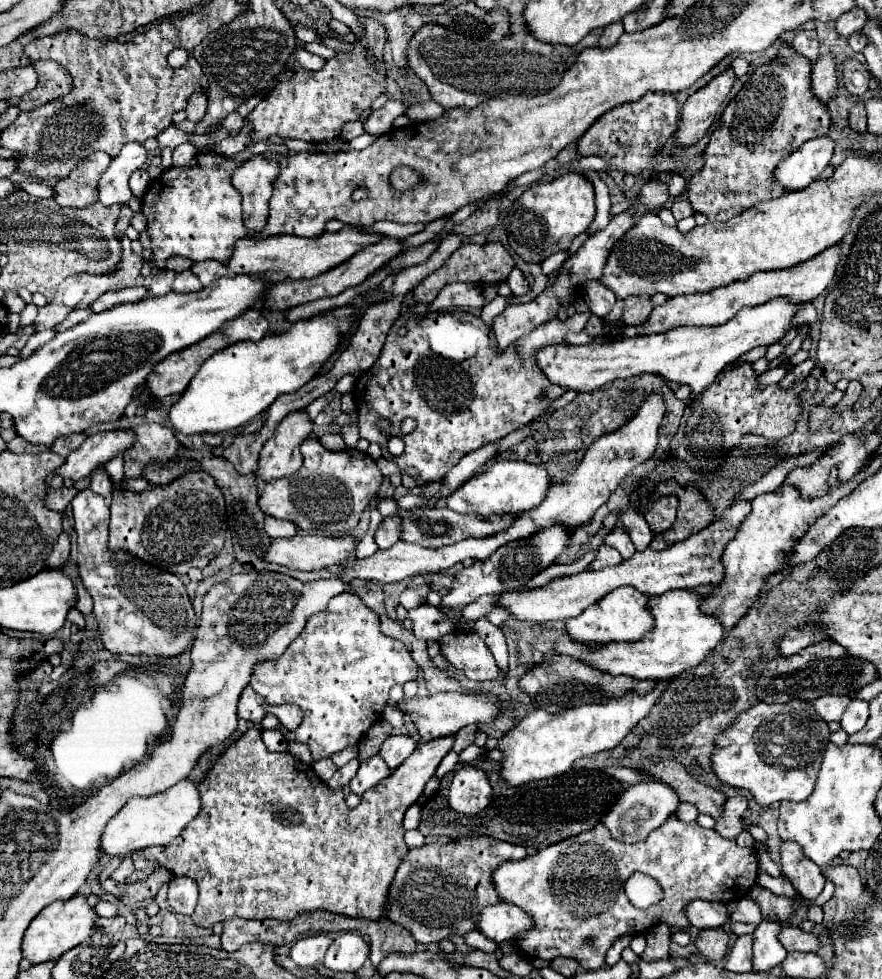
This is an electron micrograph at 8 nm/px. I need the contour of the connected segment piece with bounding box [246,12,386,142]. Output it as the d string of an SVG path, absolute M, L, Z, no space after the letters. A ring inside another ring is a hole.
M356 12L360 26L364 28L364 40L352 42L352 52L336 52L334 58L326 60L322 70L294 70L292 78L276 84L268 96L254 108L254 112L246 118L252 126L252 142L266 142L268 136L284 136L298 138L306 142L326 142L340 136L342 124L350 120L358 120L370 104L386 92L386 62L384 62L384 44L386 30L384 26L366 16L364 12ZM368 52L374 54L376 62L368 60Z

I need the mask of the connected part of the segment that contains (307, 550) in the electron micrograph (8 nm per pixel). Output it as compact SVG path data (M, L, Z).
M296 534L294 538L272 540L264 550L262 560L286 566L290 570L312 572L346 562L352 550L356 550L356 544L358 542L352 536L326 538Z

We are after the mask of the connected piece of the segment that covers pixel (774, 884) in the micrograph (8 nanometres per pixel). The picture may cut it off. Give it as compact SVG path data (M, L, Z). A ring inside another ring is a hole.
M758 870L758 878L756 878L756 882L760 884L760 886L764 886L764 888L768 888L770 892L774 892L774 894L778 894L778 896L796 896L798 892L794 890L794 886L786 880L786 878L772 878L772 876L768 876L766 872L762 872L762 870Z

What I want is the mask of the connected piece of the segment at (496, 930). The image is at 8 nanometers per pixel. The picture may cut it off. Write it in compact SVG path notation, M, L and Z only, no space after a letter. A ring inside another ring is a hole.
M498 902L482 908L476 920L476 930L500 944L504 940L512 940L514 936L518 936L518 932L530 928L530 922L532 920L524 916L518 906Z

